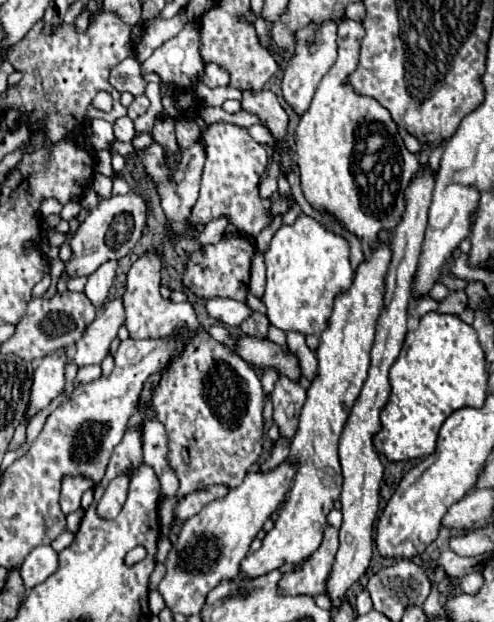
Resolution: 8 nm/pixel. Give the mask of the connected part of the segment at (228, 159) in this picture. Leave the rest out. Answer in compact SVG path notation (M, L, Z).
M213 123L203 134L201 144L205 146L205 174L201 180L199 198L189 214L189 224L205 226L211 220L225 216L243 236L257 238L259 232L271 224L269 208L271 198L259 198L259 178L267 170L269 156L267 150L255 142L247 128L233 126L233 124Z

